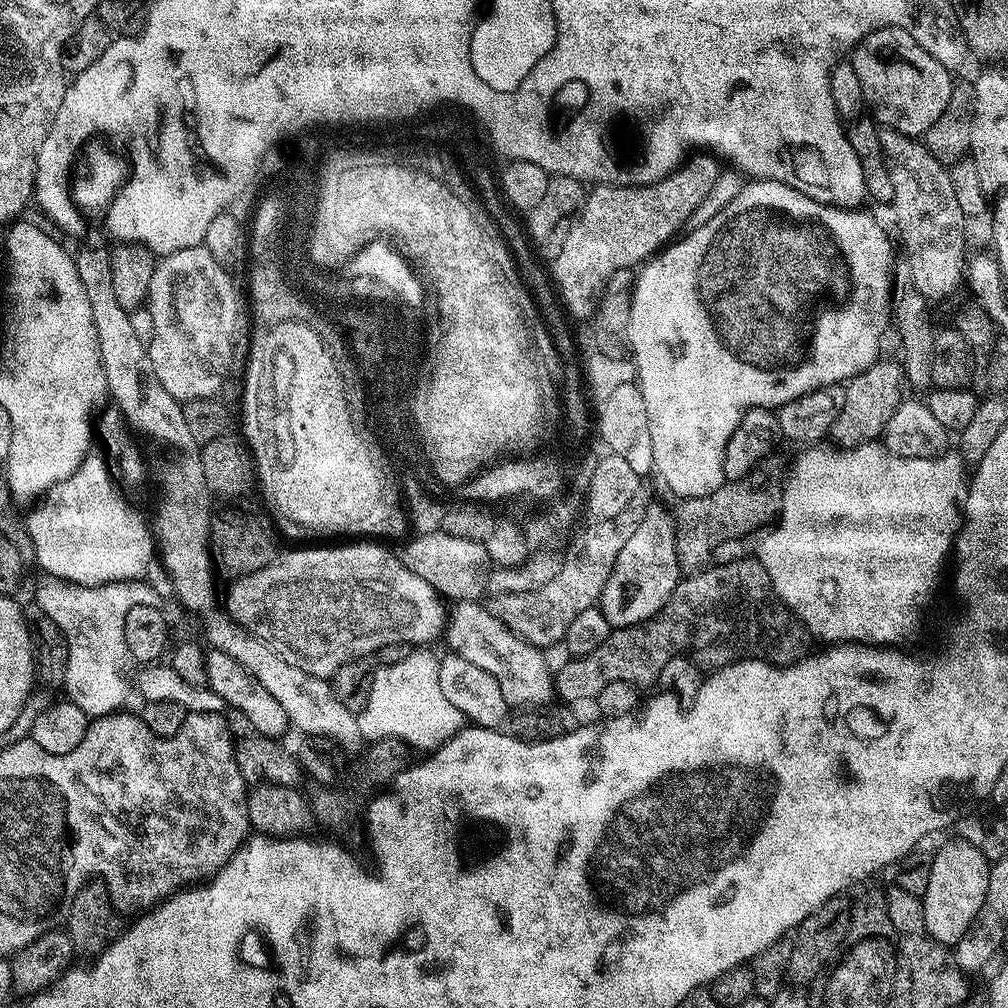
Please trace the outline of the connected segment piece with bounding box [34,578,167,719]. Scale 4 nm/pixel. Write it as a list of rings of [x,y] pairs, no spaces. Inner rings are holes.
[[[48,578],[45,581],[37,588],[34,602],[62,630],[63,638],[67,642],[66,678],[63,685],[70,694],[69,701],[76,704],[91,719],[121,711],[130,698],[128,664],[130,665],[131,656],[129,647],[126,646],[127,615],[136,606],[154,606],[155,609],[165,611],[165,598],[158,589],[144,580],[123,580],[121,583],[108,583],[96,588],[83,588],[79,584],[68,584],[55,578]]]

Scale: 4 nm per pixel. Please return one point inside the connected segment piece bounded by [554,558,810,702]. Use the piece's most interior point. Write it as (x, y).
(729, 612)

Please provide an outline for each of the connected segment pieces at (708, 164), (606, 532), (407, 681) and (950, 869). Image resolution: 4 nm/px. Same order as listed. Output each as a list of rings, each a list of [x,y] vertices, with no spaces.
[[[689,155],[668,176],[653,184],[639,186],[598,184],[587,193],[584,209],[580,211],[576,223],[570,226],[569,233],[566,234],[566,242],[562,244],[562,250],[558,250],[555,260],[550,264],[559,276],[560,287],[563,289],[564,296],[567,296],[571,311],[575,312],[579,318],[585,318],[591,312],[593,315],[597,311],[598,293],[619,268],[635,269],[637,266],[643,265],[649,258],[657,255],[681,231],[679,228],[684,223],[688,224],[692,220],[692,215],[705,201],[706,194],[713,189],[714,182],[722,171],[721,161],[715,155],[692,155]]]
[[[633,501],[613,519],[592,522],[592,525],[579,536],[575,550],[567,549],[558,572],[551,578],[550,583],[527,596],[501,593],[496,602],[489,603],[488,609],[491,615],[499,619],[524,643],[541,650],[546,650],[548,646],[556,643],[559,645],[574,618],[583,610],[595,607],[599,601],[605,584],[613,572],[618,553],[626,546],[627,539],[638,530],[639,523],[642,522],[646,506],[641,502]]]
[[[416,648],[409,651],[402,662],[377,667],[367,706],[357,713],[359,732],[365,741],[393,737],[413,749],[429,752],[455,736],[465,725],[464,715],[447,701],[438,683],[439,657],[428,651]]]
[[[948,840],[940,849],[935,849],[930,866],[930,883],[926,885],[924,901],[924,931],[935,942],[945,946],[954,946],[966,934],[970,922],[982,910],[982,902],[986,902],[988,889],[988,869],[990,862],[982,854],[979,843],[968,840]]]

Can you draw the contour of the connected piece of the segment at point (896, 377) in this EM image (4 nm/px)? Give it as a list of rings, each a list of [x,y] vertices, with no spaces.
[[[881,359],[872,364],[862,374],[858,374],[853,380],[847,381],[844,393],[846,402],[842,406],[842,411],[838,414],[838,419],[831,427],[829,435],[835,440],[835,445],[841,449],[856,448],[858,445],[875,441],[883,435],[886,422],[890,420],[894,410],[901,402],[900,380],[902,384],[902,372],[890,361]]]

